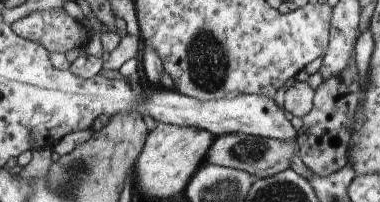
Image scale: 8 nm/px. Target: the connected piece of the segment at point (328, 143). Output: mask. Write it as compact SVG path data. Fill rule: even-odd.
M350 56L349 64L341 72L328 75L317 86L314 108L303 119L296 142L306 166L325 177L340 170L346 163L346 150L352 132L353 118L356 115L361 94L361 80L354 56Z

